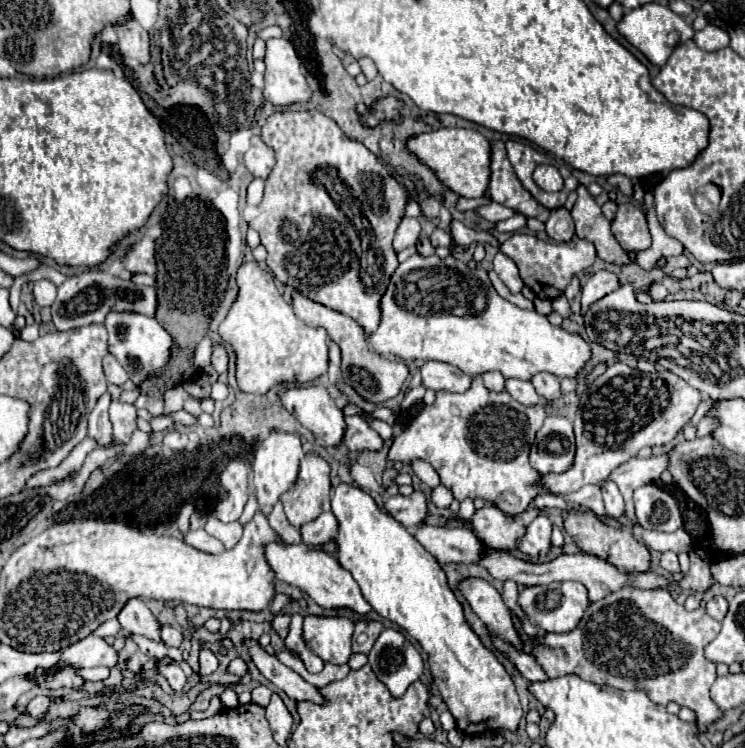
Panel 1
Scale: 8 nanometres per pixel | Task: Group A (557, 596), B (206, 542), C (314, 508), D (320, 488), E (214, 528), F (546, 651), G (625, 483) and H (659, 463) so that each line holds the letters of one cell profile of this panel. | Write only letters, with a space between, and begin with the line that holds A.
A
B
C D
E
F
G H

